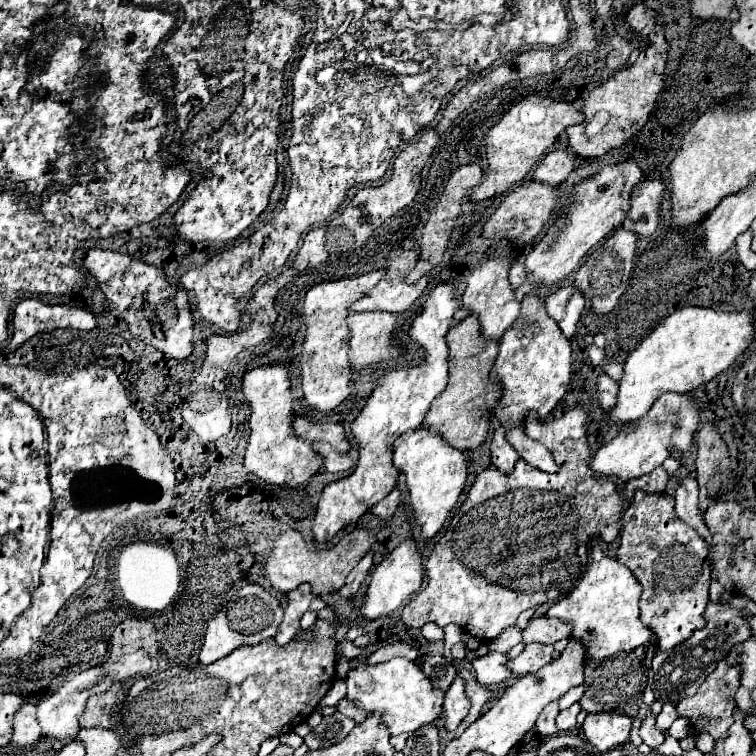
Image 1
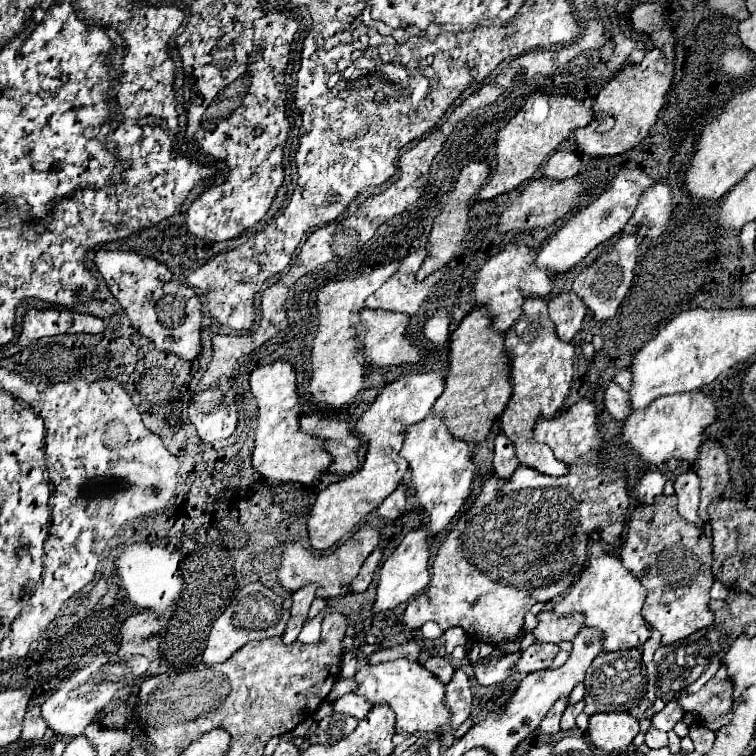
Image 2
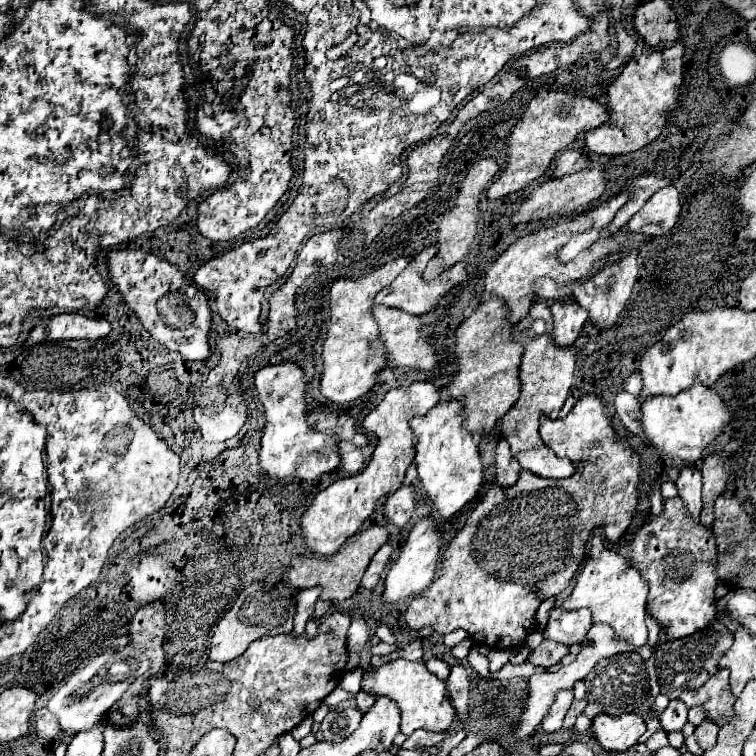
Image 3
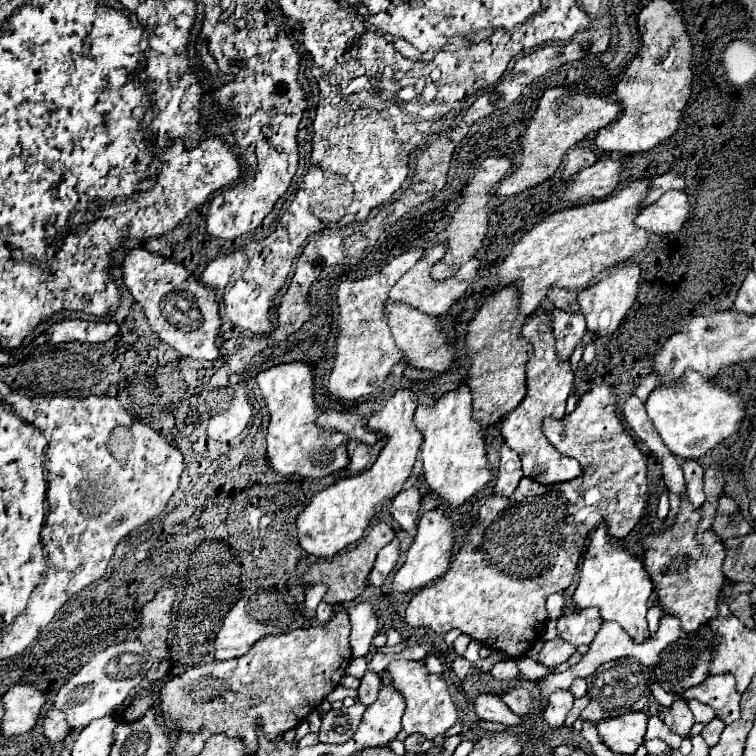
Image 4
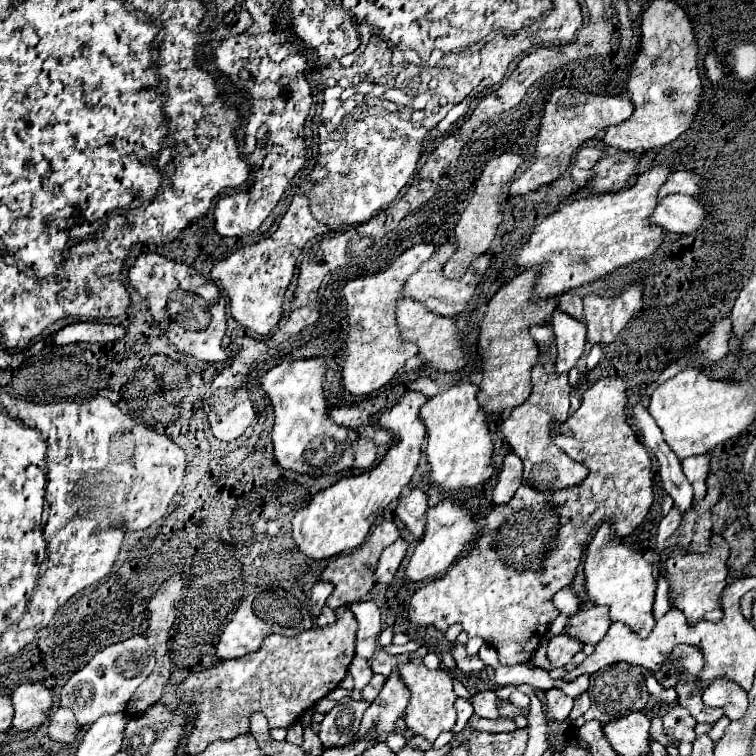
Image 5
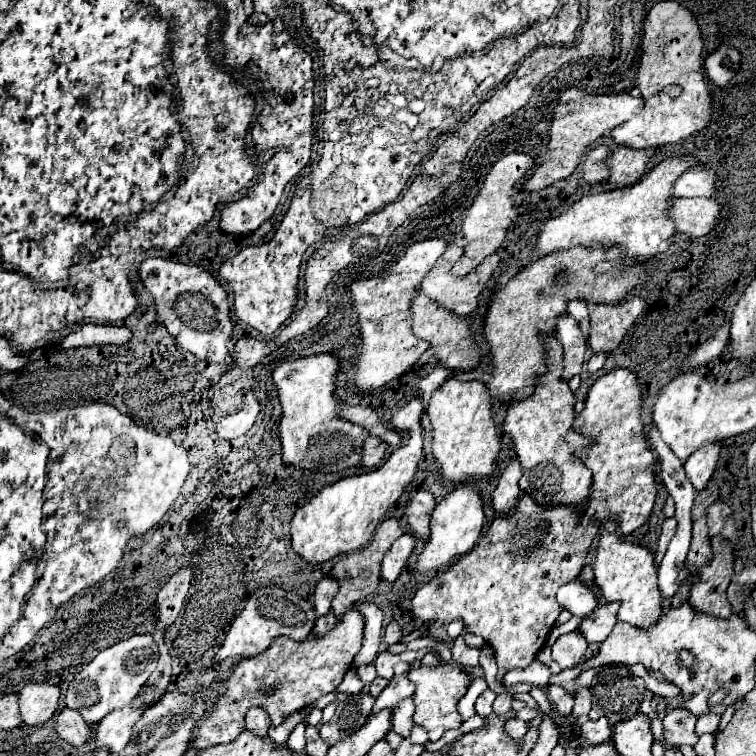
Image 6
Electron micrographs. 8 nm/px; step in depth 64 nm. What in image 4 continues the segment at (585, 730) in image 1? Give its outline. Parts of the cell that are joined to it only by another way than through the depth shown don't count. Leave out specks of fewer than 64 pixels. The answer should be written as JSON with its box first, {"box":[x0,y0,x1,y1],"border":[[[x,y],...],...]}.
{"box":[596,712,648,754],"border":[[[628,712],[616,718],[604,718],[596,724],[600,740],[620,754],[634,754],[636,748],[644,742],[648,716],[642,712]]]}

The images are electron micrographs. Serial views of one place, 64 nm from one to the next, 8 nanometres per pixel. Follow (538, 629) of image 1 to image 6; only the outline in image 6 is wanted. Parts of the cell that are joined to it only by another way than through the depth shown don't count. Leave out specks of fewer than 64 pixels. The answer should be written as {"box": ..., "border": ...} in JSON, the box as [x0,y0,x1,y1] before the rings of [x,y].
{"box":[578,602,620,644],"border":[[[610,602],[610,604],[600,604],[596,610],[592,610],[588,616],[582,618],[582,622],[578,624],[578,632],[584,634],[584,638],[592,644],[592,642],[602,642],[610,630],[614,628],[616,620],[616,610],[620,604]]]}

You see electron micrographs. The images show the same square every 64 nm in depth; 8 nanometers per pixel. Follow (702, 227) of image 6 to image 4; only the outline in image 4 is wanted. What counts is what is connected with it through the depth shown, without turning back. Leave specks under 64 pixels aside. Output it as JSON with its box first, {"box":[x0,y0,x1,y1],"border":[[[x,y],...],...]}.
{"box":[634,190,690,234],"border":[[[682,190],[664,192],[654,204],[646,206],[634,220],[636,228],[642,228],[652,234],[670,234],[678,232],[686,222],[690,212],[688,198]]]}

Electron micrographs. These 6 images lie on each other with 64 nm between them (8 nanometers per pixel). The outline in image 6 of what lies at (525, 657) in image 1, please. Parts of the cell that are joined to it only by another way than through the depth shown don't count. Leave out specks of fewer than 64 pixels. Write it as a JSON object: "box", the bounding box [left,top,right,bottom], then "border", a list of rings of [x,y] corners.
{"box":[552,632,588,668],"border":[[[570,632],[560,636],[554,644],[552,644],[552,658],[554,662],[560,664],[560,668],[572,668],[576,666],[582,656],[586,654],[588,642],[580,632]]]}

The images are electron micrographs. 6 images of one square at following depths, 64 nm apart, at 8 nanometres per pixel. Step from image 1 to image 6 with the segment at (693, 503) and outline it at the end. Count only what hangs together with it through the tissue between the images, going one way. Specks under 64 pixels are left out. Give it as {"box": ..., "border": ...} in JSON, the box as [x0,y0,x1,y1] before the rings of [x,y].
{"box":[684,442,720,492],"border":[[[720,442],[716,444],[706,444],[702,448],[698,448],[686,462],[684,462],[684,470],[686,470],[686,476],[688,480],[692,482],[692,486],[702,492],[706,488],[706,482],[710,480],[714,468],[716,468],[716,462],[718,462],[718,456],[720,456]]]}

